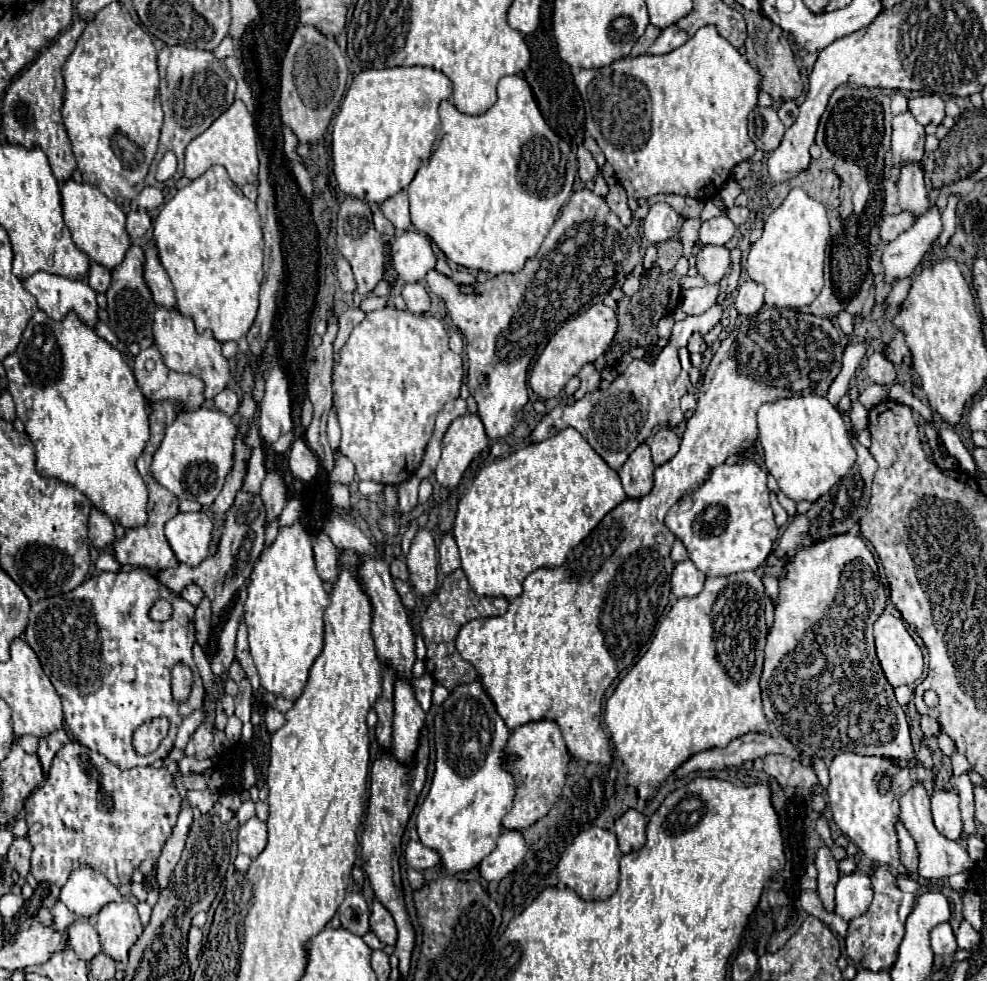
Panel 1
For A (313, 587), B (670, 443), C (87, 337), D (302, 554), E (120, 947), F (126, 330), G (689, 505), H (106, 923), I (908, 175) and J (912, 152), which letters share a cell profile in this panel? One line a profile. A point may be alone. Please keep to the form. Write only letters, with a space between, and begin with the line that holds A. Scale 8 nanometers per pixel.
A D
B
C
E H
F
G
I
J

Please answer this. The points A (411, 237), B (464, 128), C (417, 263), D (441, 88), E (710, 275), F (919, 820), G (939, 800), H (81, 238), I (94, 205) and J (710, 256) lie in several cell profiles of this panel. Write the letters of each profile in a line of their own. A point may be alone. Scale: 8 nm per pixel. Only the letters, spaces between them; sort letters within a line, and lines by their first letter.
A C
B
D
E J
F
G
H I

